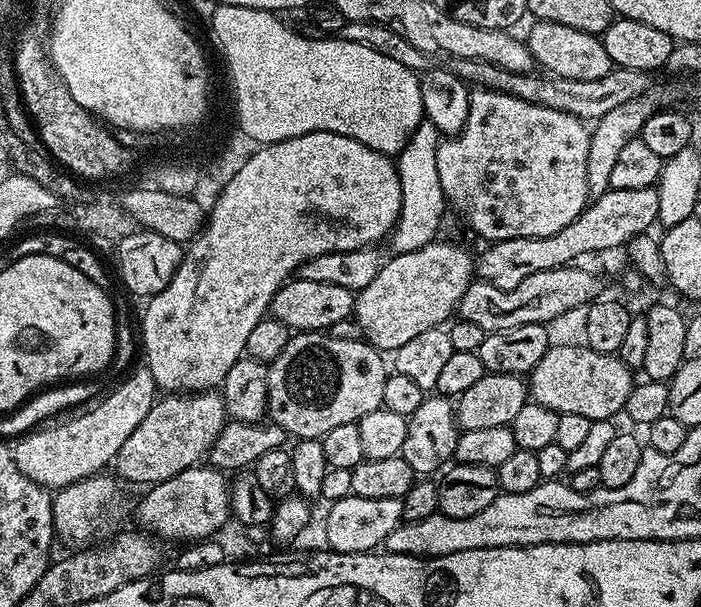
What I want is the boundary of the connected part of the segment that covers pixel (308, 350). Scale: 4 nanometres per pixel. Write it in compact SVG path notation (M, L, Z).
M327 331L296 332L289 335L286 350L268 365L267 419L282 426L282 430L297 441L320 440L337 426L354 424L370 414L370 410L378 410L382 406L382 390L389 374L389 365L380 349L373 348L363 338L334 338Z

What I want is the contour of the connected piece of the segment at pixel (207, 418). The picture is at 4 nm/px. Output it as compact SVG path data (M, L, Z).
M219 391L161 395L152 405L150 414L146 414L146 418L138 422L138 430L134 430L134 434L130 434L126 442L122 442L122 450L118 450L114 461L115 475L121 481L129 480L132 484L144 484L143 486L166 482L166 478L174 478L174 474L182 474L182 470L197 467L207 457L214 446L214 438L218 438L225 423L224 397Z

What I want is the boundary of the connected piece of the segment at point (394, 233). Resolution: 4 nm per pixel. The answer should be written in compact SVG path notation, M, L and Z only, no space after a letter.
M423 119L396 157L403 205L388 238L394 254L413 253L414 250L432 243L439 235L442 216L445 210L448 210L448 203L438 175L437 148L441 139L442 136L434 124L428 119Z

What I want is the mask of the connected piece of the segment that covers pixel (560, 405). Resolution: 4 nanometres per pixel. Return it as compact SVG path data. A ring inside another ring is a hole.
M549 346L528 376L533 403L562 414L581 414L594 420L609 420L620 414L636 383L633 371L613 353L598 352L588 346Z

